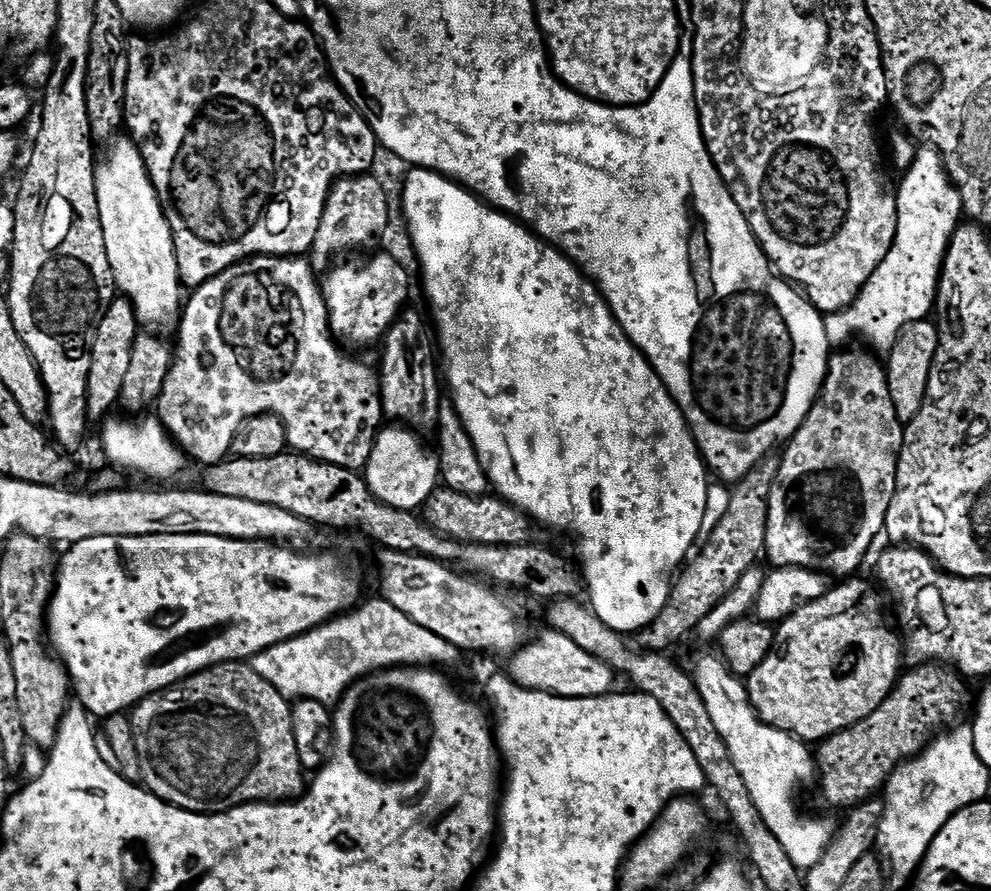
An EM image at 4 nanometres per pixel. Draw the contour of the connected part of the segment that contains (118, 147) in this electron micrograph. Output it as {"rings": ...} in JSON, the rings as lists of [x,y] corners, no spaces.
{"rings":[[[120,138],[109,148],[112,149],[109,150],[108,157],[105,160],[103,157],[96,166],[96,197],[106,242],[106,254],[110,258],[110,270],[116,279],[117,289],[132,301],[136,318],[141,325],[164,330],[160,328],[168,328],[171,324],[173,327],[182,315],[182,281],[172,231],[136,143],[131,138]]]}

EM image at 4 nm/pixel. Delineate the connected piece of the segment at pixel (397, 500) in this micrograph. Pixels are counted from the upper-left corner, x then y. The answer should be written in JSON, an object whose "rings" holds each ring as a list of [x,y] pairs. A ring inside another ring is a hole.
{"rings":[[[384,426],[376,436],[374,450],[362,475],[372,493],[390,508],[407,512],[423,509],[441,483],[440,457],[419,439],[423,440],[407,426]]]}

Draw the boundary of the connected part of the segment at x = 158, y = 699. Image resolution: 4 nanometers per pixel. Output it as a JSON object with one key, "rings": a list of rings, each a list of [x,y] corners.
{"rings":[[[228,660],[224,664],[215,664],[206,670],[196,672],[184,680],[163,688],[160,692],[147,696],[135,708],[131,709],[132,737],[137,743],[138,758],[141,759],[141,776],[143,787],[153,792],[167,804],[178,806],[187,812],[229,812],[243,804],[263,804],[265,802],[291,802],[304,795],[306,791],[306,769],[301,766],[298,758],[298,746],[294,746],[294,726],[292,725],[292,704],[289,697],[282,695],[262,674],[252,669],[251,663],[239,660]]]}

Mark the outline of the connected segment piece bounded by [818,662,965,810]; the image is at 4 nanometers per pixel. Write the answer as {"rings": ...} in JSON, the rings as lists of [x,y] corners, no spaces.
{"rings":[[[939,662],[921,664],[911,669],[913,672],[905,671],[900,679],[896,681],[896,687],[892,693],[862,722],[855,724],[853,728],[847,728],[841,732],[835,732],[823,741],[818,748],[818,784],[824,791],[824,800],[832,808],[844,808],[851,810],[865,800],[871,800],[877,795],[876,792],[887,785],[892,773],[901,764],[917,757],[941,730],[955,725],[964,708],[964,684],[959,671],[945,666]]]}

